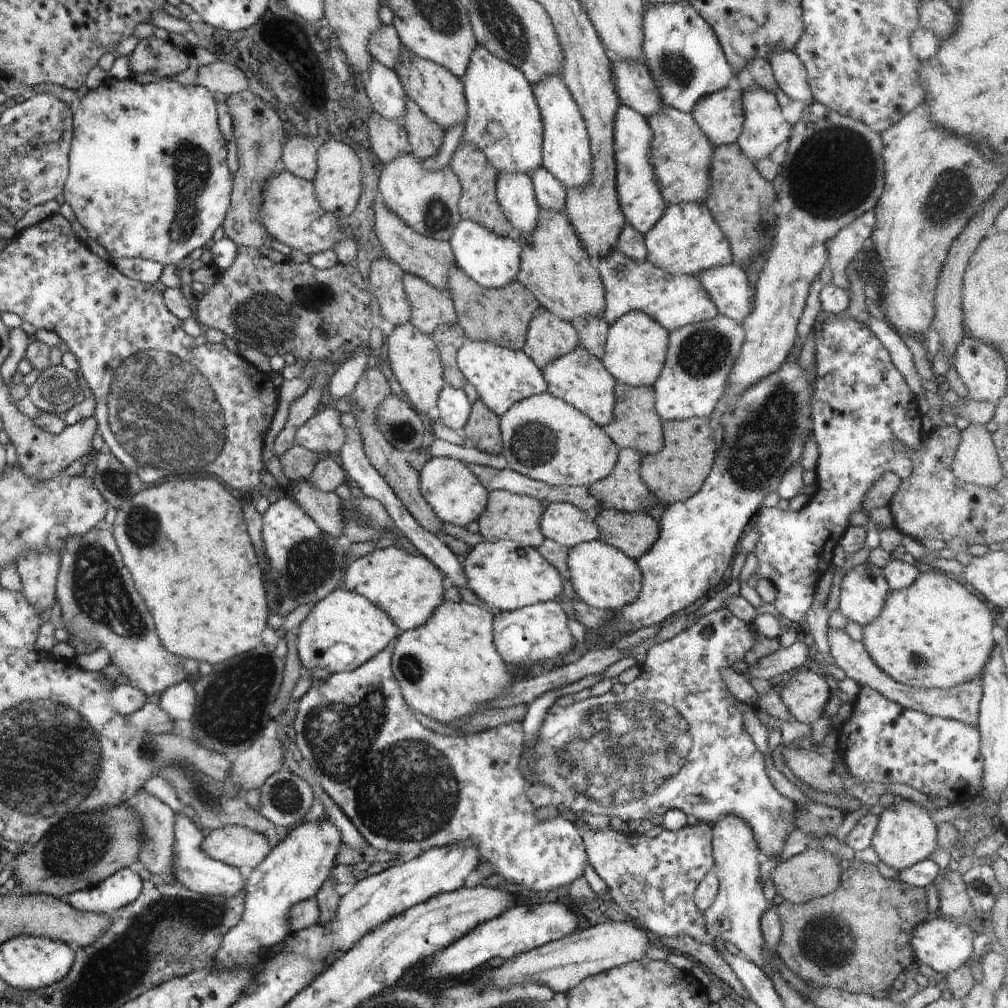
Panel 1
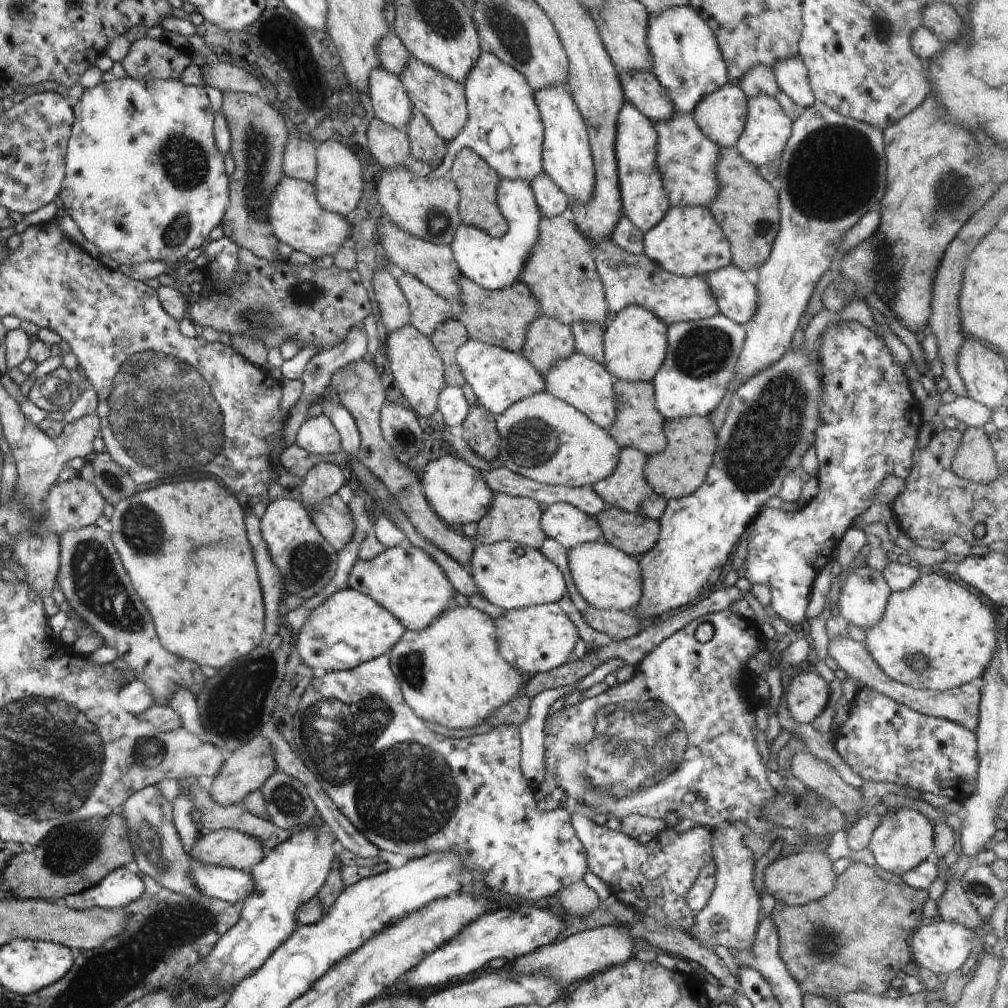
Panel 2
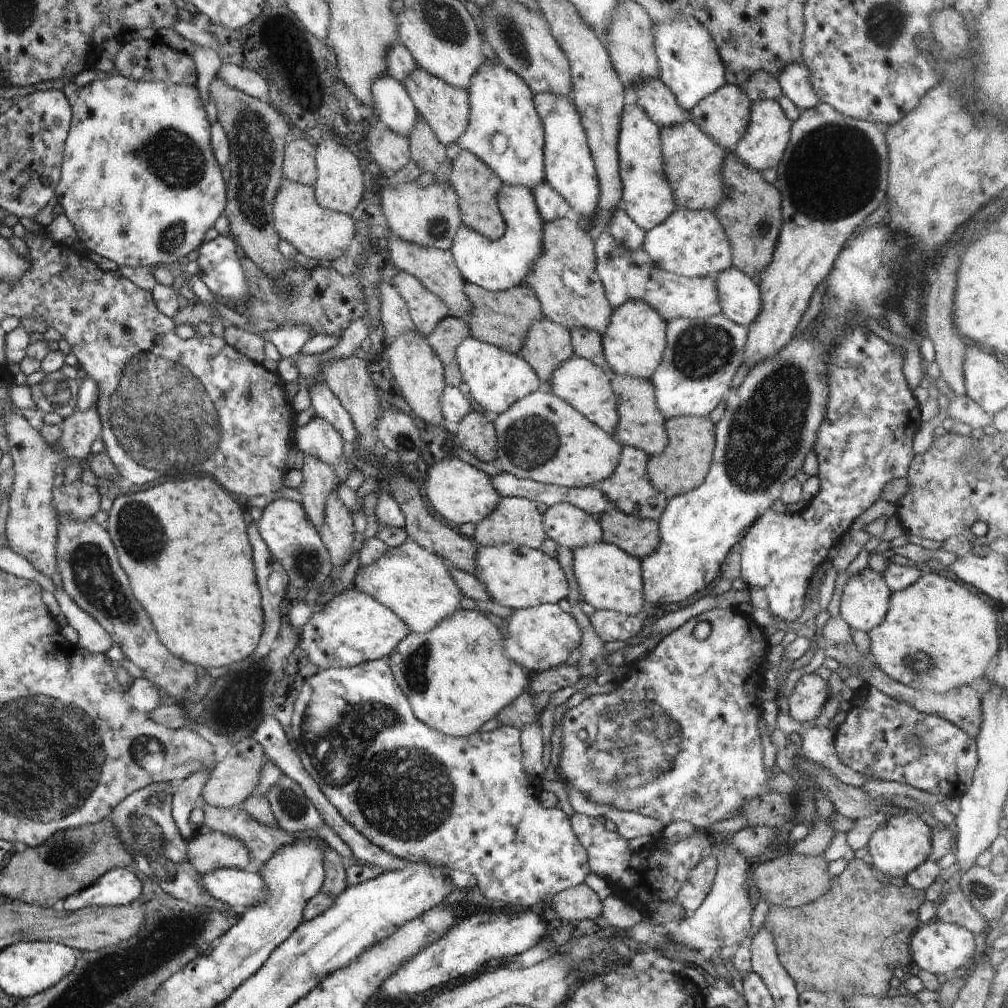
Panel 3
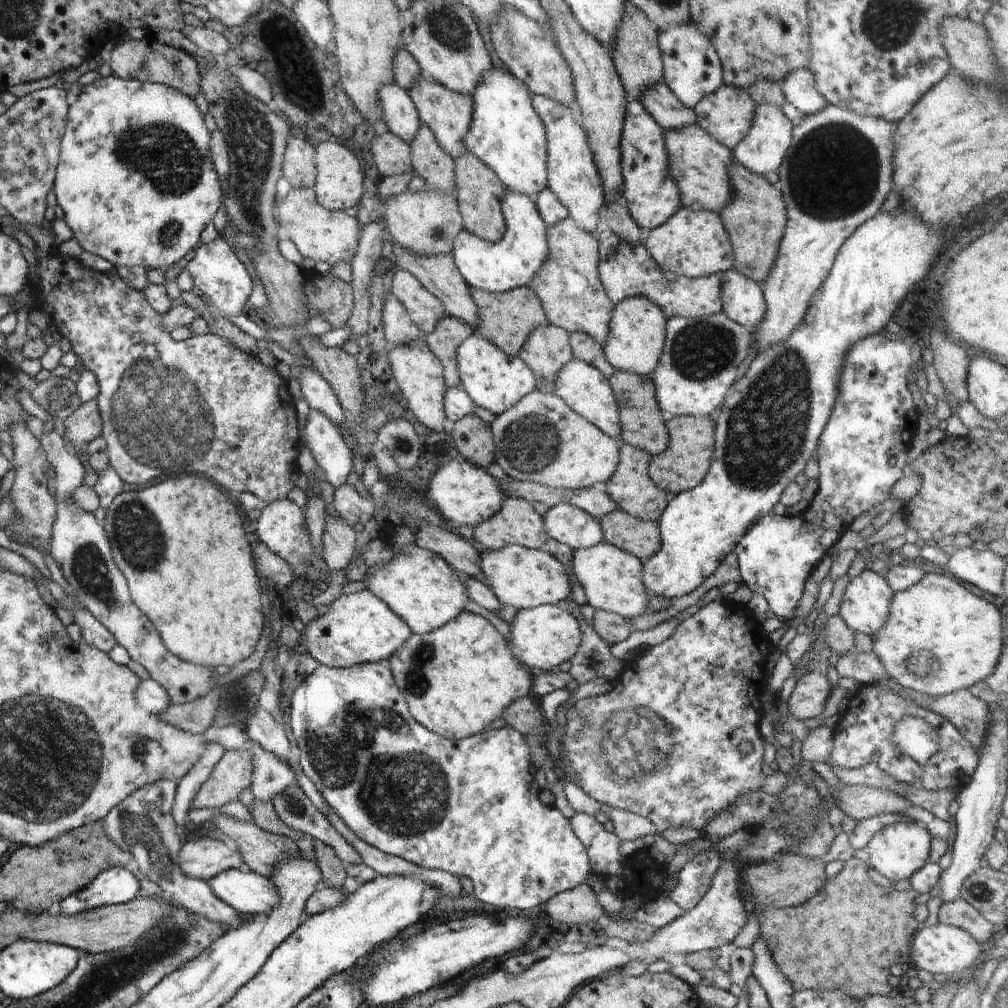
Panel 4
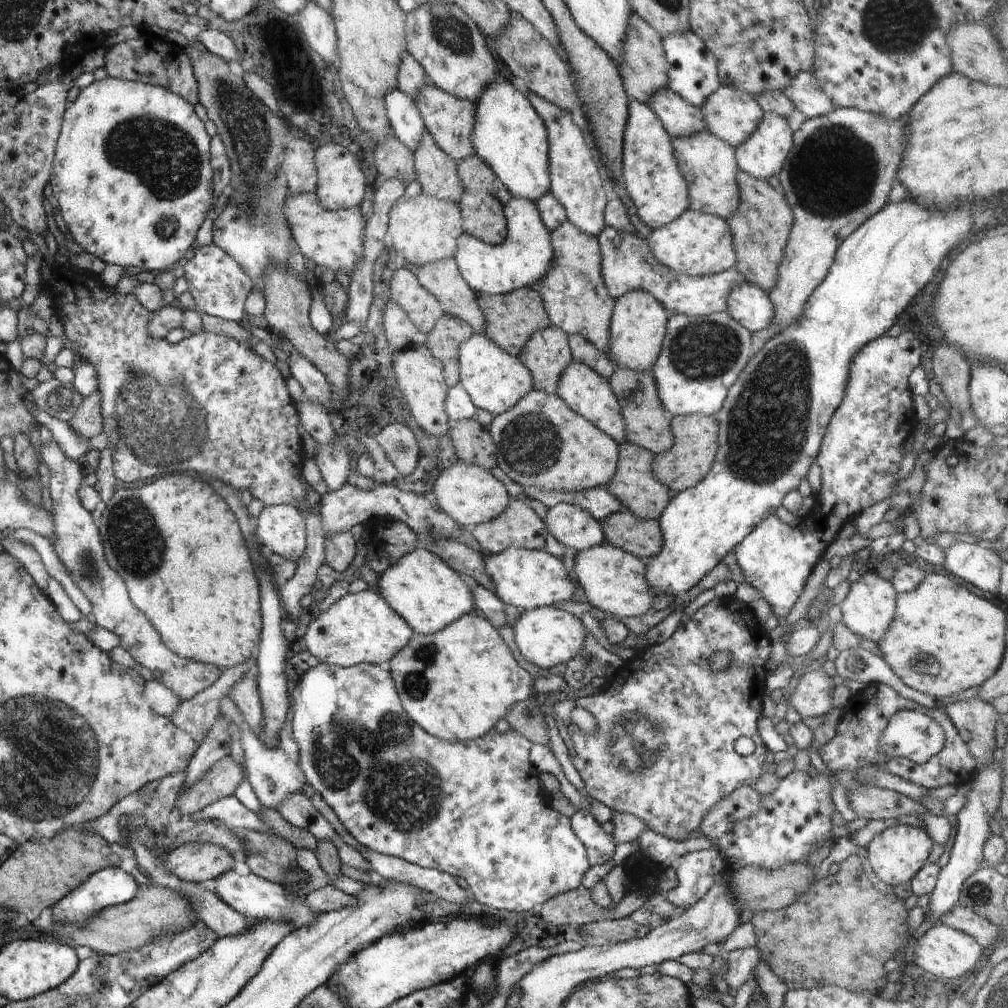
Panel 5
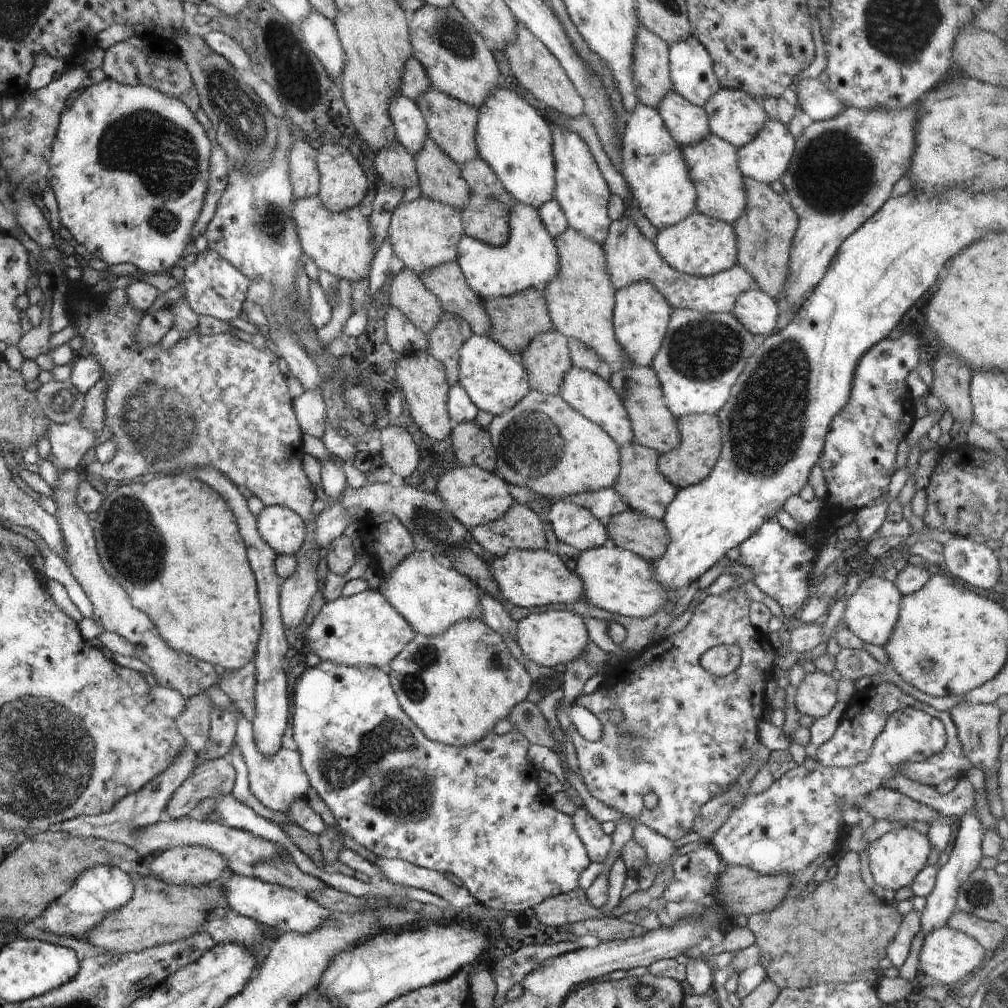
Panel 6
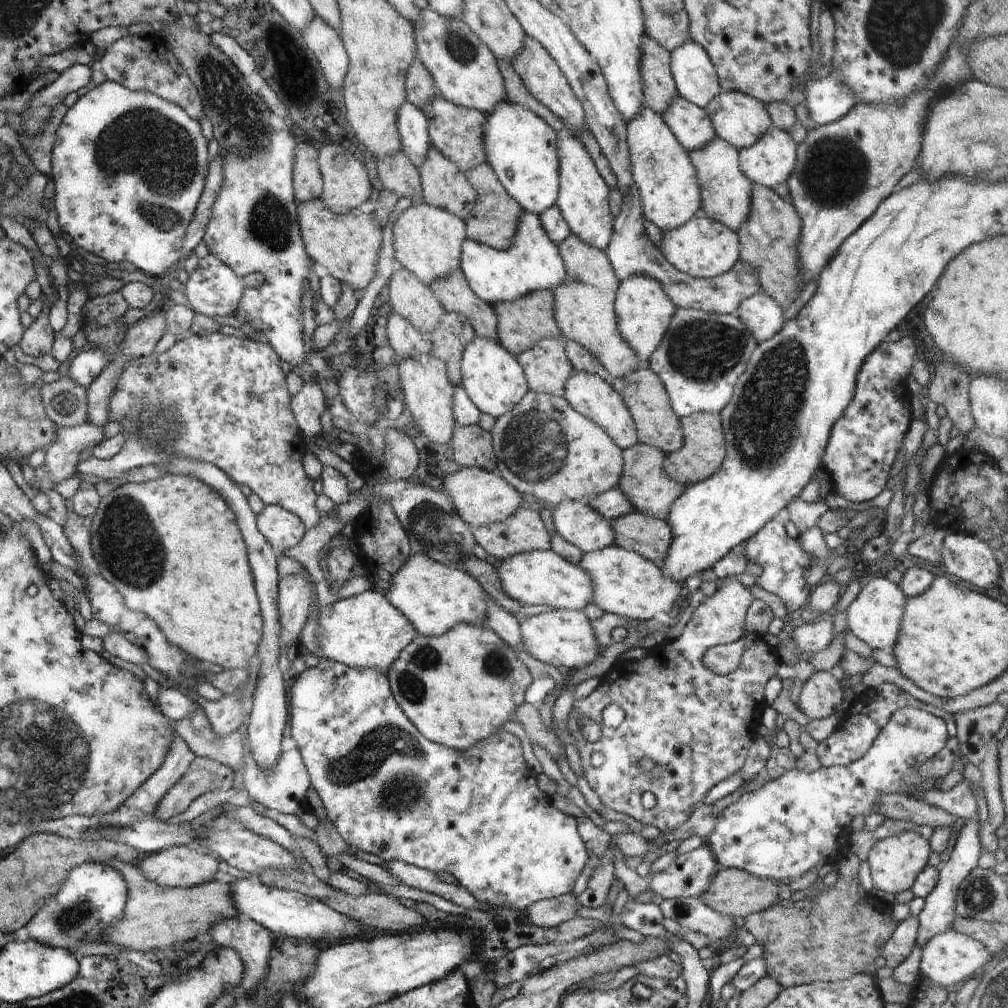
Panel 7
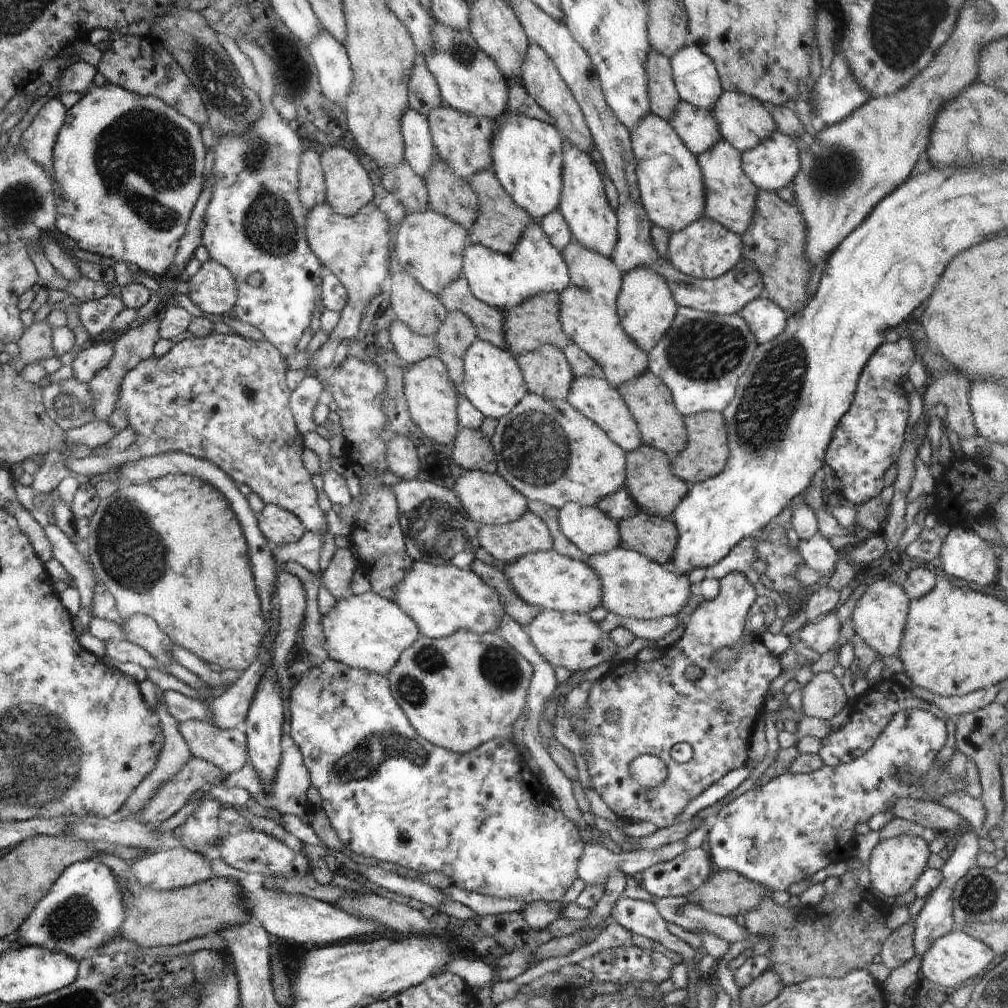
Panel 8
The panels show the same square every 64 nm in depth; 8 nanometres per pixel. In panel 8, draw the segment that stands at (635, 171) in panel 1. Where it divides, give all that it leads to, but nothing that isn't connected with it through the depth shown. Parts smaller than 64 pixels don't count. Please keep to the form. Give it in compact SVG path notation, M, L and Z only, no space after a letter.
M648 112L636 128L629 131L632 152L636 161L636 178L642 204L650 222L660 228L664 228L668 233L678 232L696 222L698 218L704 216L705 190L702 182L702 172L696 162L696 155L684 146L680 136L674 132L669 121L662 120L658 115Z

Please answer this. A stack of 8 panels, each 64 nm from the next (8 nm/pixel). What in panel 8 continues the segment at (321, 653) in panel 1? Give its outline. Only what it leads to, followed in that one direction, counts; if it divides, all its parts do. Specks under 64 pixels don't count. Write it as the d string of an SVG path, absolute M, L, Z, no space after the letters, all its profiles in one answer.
M371 590L361 595L350 595L338 600L323 615L324 647L332 660L356 670L368 670L387 676L406 648L420 635L414 620L394 602L374 594Z

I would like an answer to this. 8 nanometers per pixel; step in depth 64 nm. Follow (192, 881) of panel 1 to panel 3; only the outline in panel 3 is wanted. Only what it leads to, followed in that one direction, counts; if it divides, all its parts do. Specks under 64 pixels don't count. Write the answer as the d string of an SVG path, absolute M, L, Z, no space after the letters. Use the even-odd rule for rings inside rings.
M200 770L177 783L178 790L173 794L171 815L185 841L200 831L190 823L190 815L200 804L202 789L208 779L208 770ZM218 868L214 872L199 875L208 894L232 910L240 912L268 898L264 880L256 873L235 868Z

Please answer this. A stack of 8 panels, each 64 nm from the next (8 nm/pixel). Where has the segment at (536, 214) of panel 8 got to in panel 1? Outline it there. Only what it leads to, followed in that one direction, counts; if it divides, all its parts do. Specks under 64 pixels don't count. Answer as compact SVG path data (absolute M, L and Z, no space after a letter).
M478 45L462 77L467 102L461 142L474 144L499 172L530 174L541 166L543 122L532 86L514 65Z

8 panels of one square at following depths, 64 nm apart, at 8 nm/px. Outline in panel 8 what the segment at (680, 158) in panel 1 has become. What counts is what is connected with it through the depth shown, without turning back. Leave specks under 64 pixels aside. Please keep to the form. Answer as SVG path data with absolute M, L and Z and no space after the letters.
M720 139L710 150L696 155L696 162L702 172L705 190L704 216L720 223L724 228L742 236L754 218L756 196L759 188L744 174L742 153L729 142Z

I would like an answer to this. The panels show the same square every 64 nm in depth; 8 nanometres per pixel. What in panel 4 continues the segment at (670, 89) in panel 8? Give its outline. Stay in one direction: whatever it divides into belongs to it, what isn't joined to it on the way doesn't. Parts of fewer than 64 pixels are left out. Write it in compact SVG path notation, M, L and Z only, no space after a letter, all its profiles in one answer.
M624 2L624 16L618 26L614 48L610 53L623 87L630 96L634 96L636 99L640 99L646 88L650 88L662 80L664 67L662 54L658 48L658 34L656 26L648 20L642 10L638 10L630 2Z

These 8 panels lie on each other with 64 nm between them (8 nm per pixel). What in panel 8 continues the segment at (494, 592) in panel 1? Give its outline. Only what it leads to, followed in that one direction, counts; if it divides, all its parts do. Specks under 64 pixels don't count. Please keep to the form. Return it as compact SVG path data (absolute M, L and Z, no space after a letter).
M550 549L520 556L516 562L503 566L502 570L510 580L514 594L520 596L526 604L568 614L586 615L601 604L601 578L586 564L586 559L573 560Z

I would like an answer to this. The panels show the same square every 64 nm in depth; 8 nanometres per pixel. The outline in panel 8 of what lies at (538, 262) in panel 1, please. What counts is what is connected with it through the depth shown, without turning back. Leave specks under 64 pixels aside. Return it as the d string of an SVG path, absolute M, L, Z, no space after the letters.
M574 240L568 243L568 246L561 252L562 258L564 258L568 270L570 270L570 276L580 276L580 282L582 286L574 285L574 282L564 288L560 295L560 326L566 333L569 339L574 344L578 345L578 348L582 348L606 374L606 380L611 387L618 387L624 382L628 382L630 378L642 374L647 370L647 353L639 346L636 346L636 342L624 332L622 324L616 310L616 300L621 289L621 272L614 266L614 263L609 257L602 256L594 249L588 249L585 246L580 246L578 242Z

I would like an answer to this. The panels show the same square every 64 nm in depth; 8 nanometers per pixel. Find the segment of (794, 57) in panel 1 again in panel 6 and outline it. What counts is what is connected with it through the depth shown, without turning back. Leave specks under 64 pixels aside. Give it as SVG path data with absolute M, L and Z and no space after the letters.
M804 78L799 81L796 95L800 111L808 115L812 122L834 118L838 112L846 108L844 102L836 98L836 94L825 86L826 82L820 78Z

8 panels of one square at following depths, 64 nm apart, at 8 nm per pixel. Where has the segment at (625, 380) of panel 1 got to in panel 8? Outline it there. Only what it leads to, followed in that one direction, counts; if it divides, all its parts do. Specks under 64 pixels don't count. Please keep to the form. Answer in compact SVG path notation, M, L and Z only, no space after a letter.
M634 268L621 273L621 289L616 300L616 310L624 332L636 342L645 353L658 344L676 316L678 306L672 298L672 292L666 280L650 268Z

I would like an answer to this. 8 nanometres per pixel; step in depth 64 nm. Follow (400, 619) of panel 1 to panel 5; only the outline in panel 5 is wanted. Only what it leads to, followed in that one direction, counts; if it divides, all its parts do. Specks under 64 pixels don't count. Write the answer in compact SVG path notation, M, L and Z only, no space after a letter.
M416 548L404 554L383 573L378 573L378 577L374 592L382 596L416 634L430 635L440 632L460 616L472 614L476 609L470 581L425 548Z

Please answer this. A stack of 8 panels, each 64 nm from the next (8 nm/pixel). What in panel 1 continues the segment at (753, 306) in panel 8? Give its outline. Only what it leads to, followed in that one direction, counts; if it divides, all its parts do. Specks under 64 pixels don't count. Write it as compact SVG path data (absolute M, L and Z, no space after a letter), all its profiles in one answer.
M732 262L714 266L704 272L698 272L696 278L708 292L720 315L740 322L750 314L754 290L740 265Z

